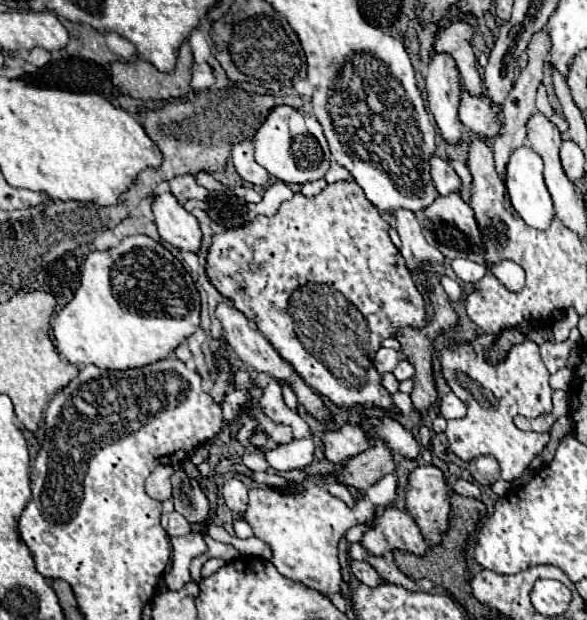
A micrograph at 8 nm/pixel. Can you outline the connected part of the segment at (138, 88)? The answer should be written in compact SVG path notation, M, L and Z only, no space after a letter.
M185 42L179 50L179 58L177 58L177 68L171 74L159 72L153 64L145 62L145 60L137 60L133 62L115 62L111 66L111 82L125 94L129 94L131 98L139 98L139 100L167 100L167 98L183 98L189 92L189 82L191 82L191 66L193 66L193 56L191 56L191 48Z

